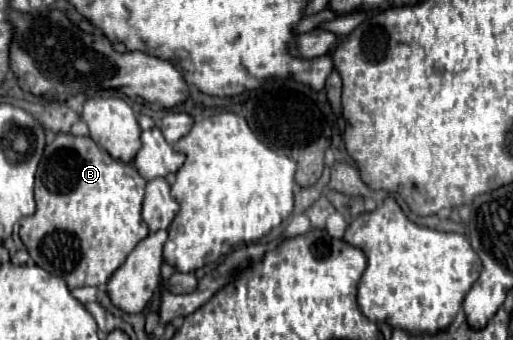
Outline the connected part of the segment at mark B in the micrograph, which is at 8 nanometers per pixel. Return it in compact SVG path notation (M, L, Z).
M59 133L53 143L43 151L37 175L35 175L35 201L37 211L21 219L19 237L27 247L31 259L47 269L51 275L65 279L67 287L101 285L107 283L117 267L121 267L133 247L149 235L147 225L141 219L141 203L147 181L135 167L113 161L103 153L91 137L75 137L71 133Z

